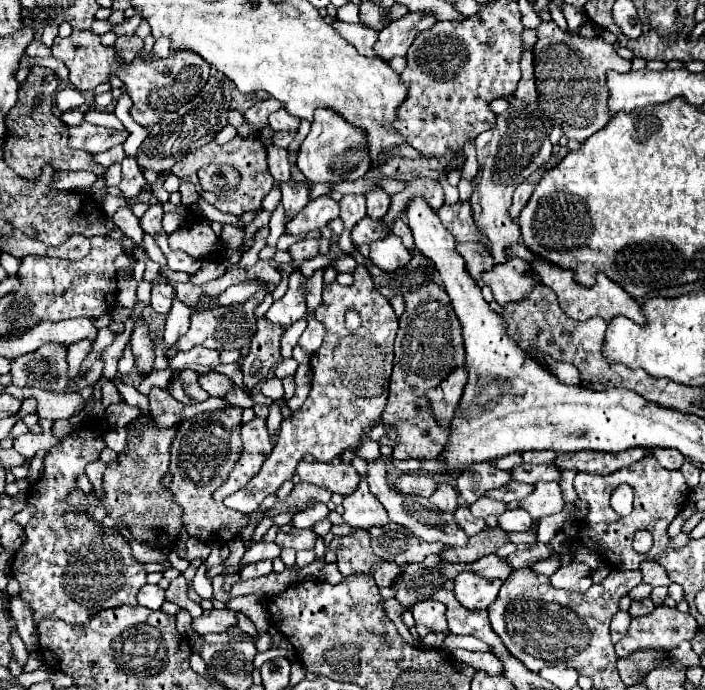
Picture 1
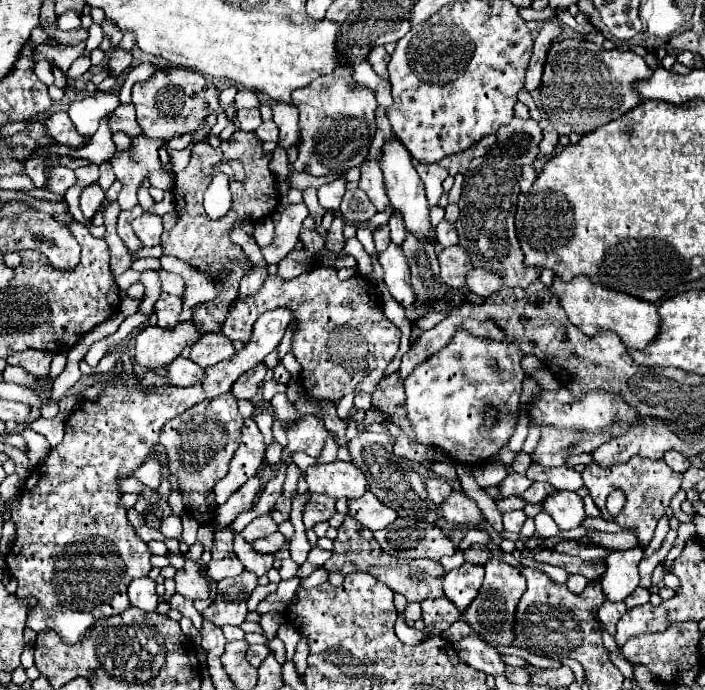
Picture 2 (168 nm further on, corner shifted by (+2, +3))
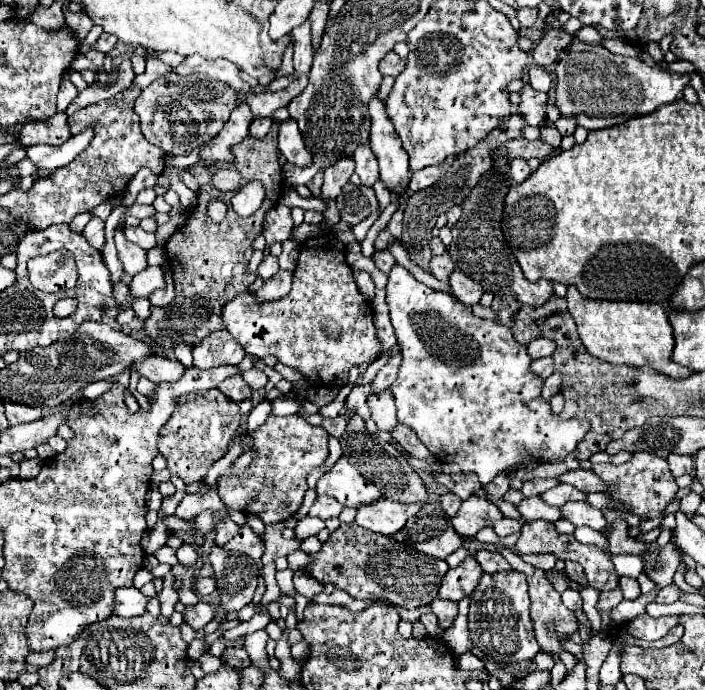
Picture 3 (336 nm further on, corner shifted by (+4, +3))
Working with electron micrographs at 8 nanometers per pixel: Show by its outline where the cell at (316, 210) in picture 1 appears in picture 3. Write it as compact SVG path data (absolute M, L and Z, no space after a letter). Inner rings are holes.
M343 158L331 168L325 168L325 182L321 186L321 198L323 200L333 200L339 196L341 188L349 182L351 174L355 170L353 158Z

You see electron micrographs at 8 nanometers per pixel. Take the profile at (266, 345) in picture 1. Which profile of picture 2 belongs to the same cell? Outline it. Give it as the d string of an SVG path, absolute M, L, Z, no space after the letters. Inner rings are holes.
M257 364L257 368L251 368L249 372L245 372L245 376L241 376L241 380L237 380L237 384L233 384L233 388L231 388L233 396L239 400L241 398L251 400L257 394L265 374L267 374L267 370L263 364Z

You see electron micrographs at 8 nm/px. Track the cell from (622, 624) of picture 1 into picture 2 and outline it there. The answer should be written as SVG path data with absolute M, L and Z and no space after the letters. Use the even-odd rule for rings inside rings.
M605 602L605 604L601 604L601 608L597 608L597 616L601 618L601 622L605 624L605 628L609 630L611 636L615 632L617 620L625 614L625 610L627 610L625 602Z

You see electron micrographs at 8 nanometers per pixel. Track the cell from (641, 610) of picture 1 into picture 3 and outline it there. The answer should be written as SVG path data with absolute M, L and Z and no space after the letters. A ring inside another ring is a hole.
M621 578L619 580L619 588L621 588L621 592L623 592L623 596L625 596L625 600L635 600L635 598L639 598L641 596L641 590L639 590L639 582L635 580L635 578Z

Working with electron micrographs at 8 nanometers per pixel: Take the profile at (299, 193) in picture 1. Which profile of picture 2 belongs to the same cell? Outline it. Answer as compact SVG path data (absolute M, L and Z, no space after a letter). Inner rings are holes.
M305 202L291 204L285 210L271 214L275 222L275 238L269 246L261 248L267 266L279 264L295 248L299 240L299 228L307 216L309 216L309 208Z

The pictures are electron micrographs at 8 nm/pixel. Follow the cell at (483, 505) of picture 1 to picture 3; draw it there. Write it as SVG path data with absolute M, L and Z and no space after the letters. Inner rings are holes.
M533 496L533 498L525 498L517 504L517 510L519 514L523 516L525 522L531 522L531 520L547 520L547 522L555 522L561 518L561 510L559 508L553 508L553 506L547 506L539 496Z

